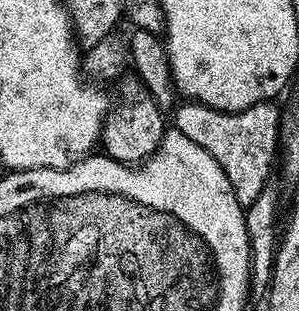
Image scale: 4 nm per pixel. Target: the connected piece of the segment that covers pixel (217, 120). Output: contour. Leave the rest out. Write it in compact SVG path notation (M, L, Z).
M185 99L180 103L182 105L174 111L173 117L171 113L172 128L187 135L191 143L199 143L199 147L223 167L223 175L227 175L227 183L231 183L231 191L242 207L255 203L259 191L270 184L269 171L272 167L274 170L279 157L282 114L276 104L252 105L238 113L228 113L198 101Z

